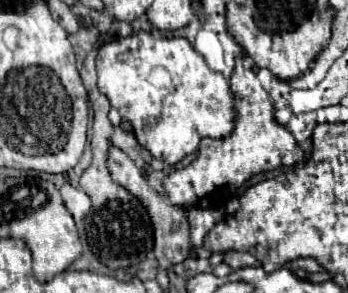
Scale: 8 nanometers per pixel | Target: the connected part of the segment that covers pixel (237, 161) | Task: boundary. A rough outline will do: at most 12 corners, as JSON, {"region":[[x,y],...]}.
{"region":[[235,61],[233,133],[163,179],[173,205],[223,206],[303,161],[255,71]]}

